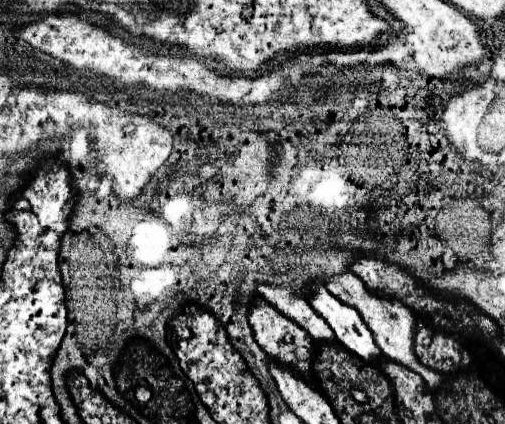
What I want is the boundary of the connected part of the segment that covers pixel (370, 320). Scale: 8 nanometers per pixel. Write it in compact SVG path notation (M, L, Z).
M343 272L343 274L329 276L327 282L325 282L325 286L327 286L327 290L329 290L333 296L337 296L341 302L353 306L353 308L361 314L363 322L365 322L367 328L373 332L375 344L381 348L381 352L383 352L389 360L397 360L399 364L405 364L405 368L417 372L417 374L427 382L429 388L437 388L437 386L441 384L443 378L441 378L435 370L423 366L423 364L417 360L415 352L413 352L415 316L413 316L411 308L407 308L403 302L399 302L399 300L395 300L395 298L387 298L387 296L383 296L383 294L377 294L377 292L367 290L365 282L363 282L359 276L355 276L353 272Z

